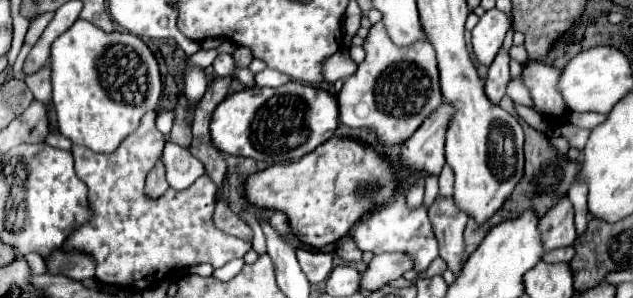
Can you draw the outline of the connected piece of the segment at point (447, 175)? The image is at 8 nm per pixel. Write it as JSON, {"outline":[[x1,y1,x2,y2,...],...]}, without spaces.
{"outline":[[445,165,439,175,439,193,453,195,453,171,449,169,449,165]]}

